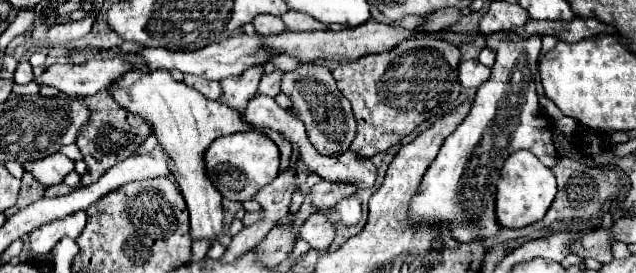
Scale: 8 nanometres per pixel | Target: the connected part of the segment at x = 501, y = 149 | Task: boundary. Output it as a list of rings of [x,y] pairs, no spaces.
[[[497,32],[485,40],[485,46],[497,56],[491,78],[479,86],[465,120],[445,138],[437,158],[423,176],[417,194],[411,198],[407,212],[407,220],[413,228],[429,226],[433,230],[451,230],[453,240],[459,244],[489,240],[501,230],[495,214],[495,182],[499,180],[505,160],[515,150],[523,148],[533,152],[549,168],[559,162],[551,124],[539,110],[535,92],[541,36],[533,34],[521,38],[513,32]]]

